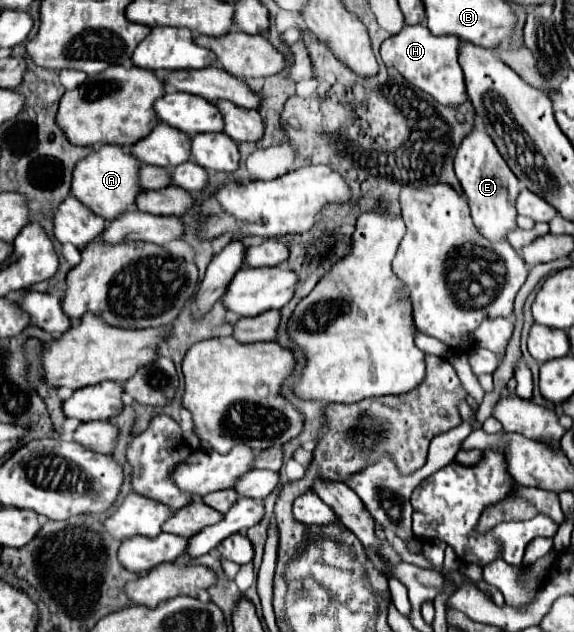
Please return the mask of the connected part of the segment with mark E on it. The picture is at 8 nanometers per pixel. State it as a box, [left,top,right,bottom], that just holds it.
[454,127,520,243]

